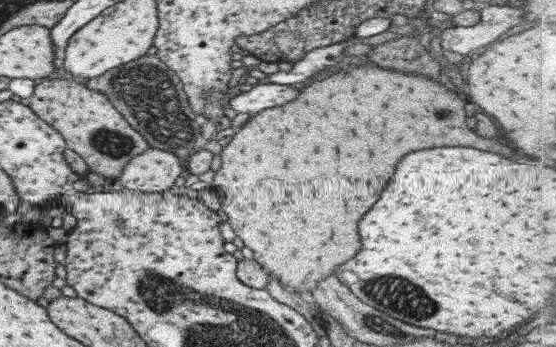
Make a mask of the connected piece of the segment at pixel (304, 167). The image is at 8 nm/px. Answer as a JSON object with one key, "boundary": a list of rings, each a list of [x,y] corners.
{"boundary":[[[361,66],[361,68],[339,70],[339,72],[335,72],[327,78],[309,82],[301,88],[301,94],[297,96],[297,100],[293,100],[289,104],[283,104],[283,106],[269,108],[269,110],[261,110],[247,124],[243,123],[239,126],[232,134],[231,141],[222,148],[222,152],[219,154],[221,165],[214,172],[211,186],[220,196],[221,208],[228,215],[226,222],[230,224],[235,236],[240,238],[243,244],[253,252],[252,259],[268,271],[269,275],[276,278],[283,287],[287,287],[287,290],[293,290],[295,293],[308,297],[311,290],[316,288],[319,280],[331,276],[339,264],[347,262],[349,258],[353,258],[359,252],[361,244],[359,244],[359,236],[357,236],[357,222],[375,204],[377,196],[385,188],[391,174],[395,172],[395,164],[399,162],[399,158],[403,158],[409,152],[435,148],[435,146],[469,146],[469,148],[473,146],[477,150],[487,150],[487,146],[491,148],[493,144],[495,144],[493,140],[479,138],[477,134],[473,134],[465,126],[463,102],[456,95],[453,96],[449,90],[445,90],[443,86],[439,86],[439,84],[435,84],[435,82],[423,78],[423,76],[411,76],[411,74]]]}

